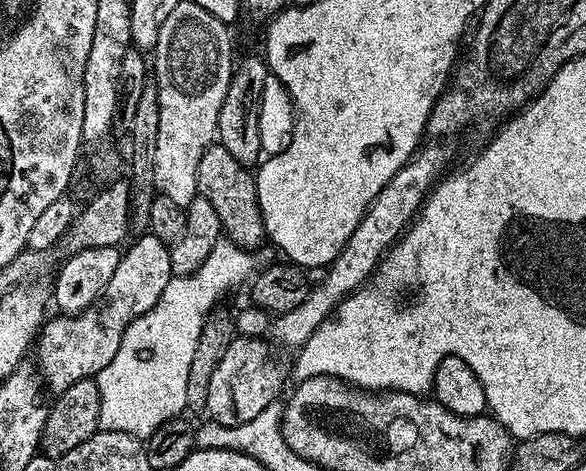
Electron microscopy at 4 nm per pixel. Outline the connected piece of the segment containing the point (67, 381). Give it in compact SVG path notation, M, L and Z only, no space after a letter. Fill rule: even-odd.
M151 233L141 234L137 239L140 240L128 252L121 254L114 277L110 277L103 295L92 306L75 317L49 318L41 326L34 343L34 363L45 388L53 396L70 389L74 381L91 379L106 369L114 361L114 353L118 353L128 326L158 305L162 289L172 280L169 244Z

